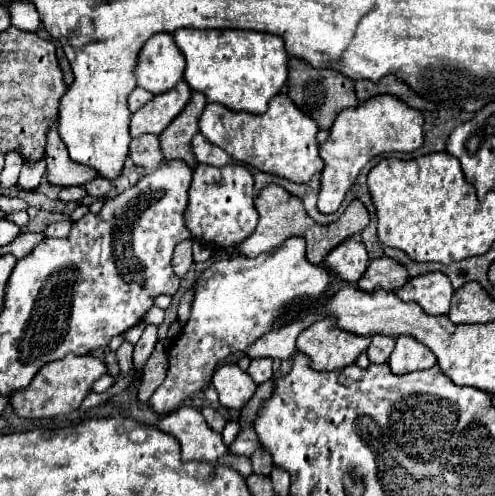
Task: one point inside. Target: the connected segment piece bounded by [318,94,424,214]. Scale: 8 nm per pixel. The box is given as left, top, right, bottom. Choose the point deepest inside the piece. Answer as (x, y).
(383, 124)

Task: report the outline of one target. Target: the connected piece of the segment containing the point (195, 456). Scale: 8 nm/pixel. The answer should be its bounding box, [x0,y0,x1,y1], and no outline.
[158,406,228,464]

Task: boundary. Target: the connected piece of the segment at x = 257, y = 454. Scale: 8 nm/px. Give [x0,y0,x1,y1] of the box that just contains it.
[250,446,274,474]

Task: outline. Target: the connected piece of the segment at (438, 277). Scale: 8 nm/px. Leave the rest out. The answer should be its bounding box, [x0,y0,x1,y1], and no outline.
[394,272,454,314]

